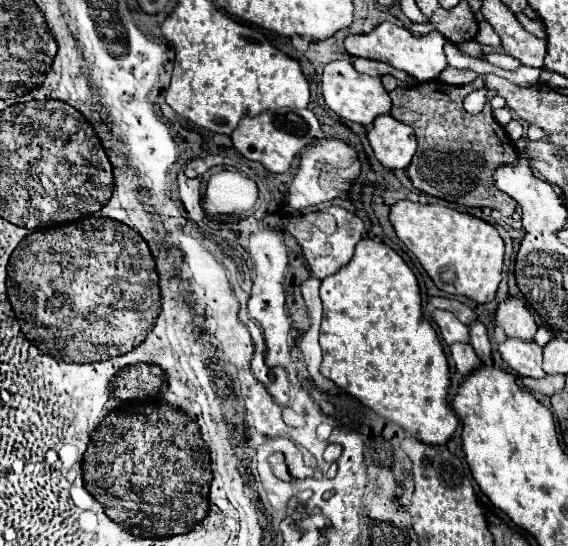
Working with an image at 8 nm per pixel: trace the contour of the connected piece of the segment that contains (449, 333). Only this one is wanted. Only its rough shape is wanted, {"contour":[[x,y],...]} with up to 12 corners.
{"contour":[[436,309],[432,319],[448,345],[470,343],[468,327]]}

